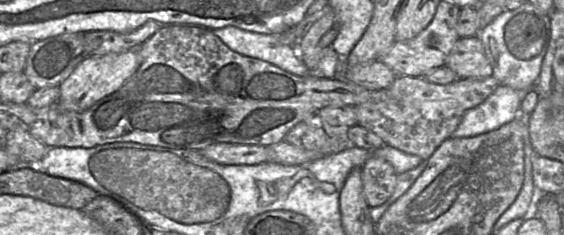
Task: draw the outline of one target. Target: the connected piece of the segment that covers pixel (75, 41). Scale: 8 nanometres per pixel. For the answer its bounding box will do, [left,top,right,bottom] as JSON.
[23,33,87,90]

